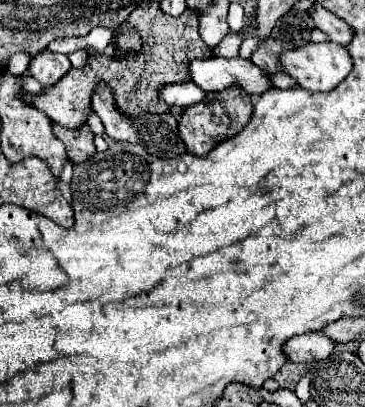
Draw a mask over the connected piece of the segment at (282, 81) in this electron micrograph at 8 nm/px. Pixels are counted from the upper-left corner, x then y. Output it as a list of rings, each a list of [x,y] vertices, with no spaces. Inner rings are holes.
[[[274,73],[274,75],[268,75],[268,77],[270,77],[272,85],[274,85],[274,87],[278,87],[278,89],[290,89],[290,87],[298,87],[296,83],[292,83],[292,81],[288,79],[288,73]]]

